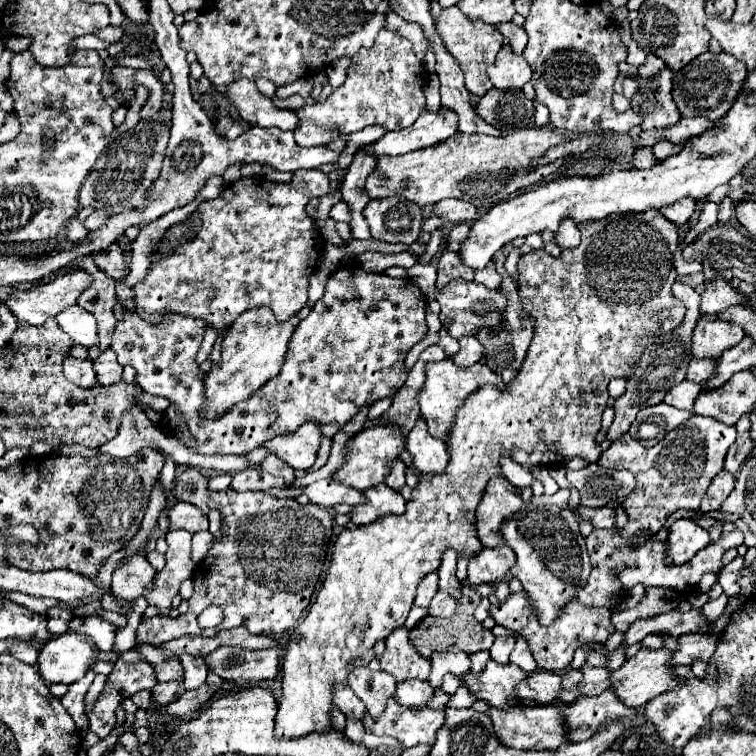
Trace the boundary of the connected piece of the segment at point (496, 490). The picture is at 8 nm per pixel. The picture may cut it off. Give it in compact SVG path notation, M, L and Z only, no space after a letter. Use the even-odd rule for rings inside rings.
M503 476L491 478L491 482L487 482L483 498L477 506L477 534L479 534L479 540L481 540L483 546L501 546L501 544L505 544L503 536L499 534L499 526L501 526L503 520L511 518L511 514L515 514L521 508L521 504L523 504L523 500L517 494L517 488L511 486Z

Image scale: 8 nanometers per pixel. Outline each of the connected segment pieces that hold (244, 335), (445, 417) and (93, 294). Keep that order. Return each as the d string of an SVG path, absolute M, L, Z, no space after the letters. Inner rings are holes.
M255 308L243 312L237 322L227 330L223 340L223 354L219 362L213 362L211 372L205 378L207 402L203 404L203 420L219 418L231 410L233 404L249 398L263 384L267 384L275 374L279 374L283 366L283 356L287 352L289 338L299 324L297 318L289 318L287 322L277 322L275 314L267 308Z
M445 358L441 362L427 362L425 376L427 376L425 384L417 394L417 400L421 406L421 416L425 418L431 436L443 438L443 440L447 440L447 434L451 430L451 422L455 420L455 410L459 406L463 406L463 402L467 400L467 396L471 392L479 390L483 384L495 384L499 388L505 388L505 382L499 378L499 374L489 370L489 366L485 362L477 362L469 368L461 368L461 366L453 364L451 358Z
M93 256L75 258L73 262L67 264L67 268L71 268L73 271L85 270L87 274L93 276L91 284L79 296L77 306L81 306L83 310L91 312L95 316L95 320L97 320L99 342L95 346L87 348L87 360L95 360L103 350L107 350L111 346L111 334L113 334L115 324L117 324L117 320L113 316L115 280L95 266Z

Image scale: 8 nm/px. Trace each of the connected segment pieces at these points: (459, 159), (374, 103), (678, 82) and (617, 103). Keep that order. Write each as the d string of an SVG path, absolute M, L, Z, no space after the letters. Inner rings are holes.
M549 128L515 130L505 138L457 132L449 140L449 144L439 144L427 150L415 150L403 156L379 158L377 168L367 178L365 190L371 198L403 196L411 202L417 202L419 206L435 204L443 198L459 198L465 202L475 202L475 206L479 206L479 214L483 214L491 206L511 198L515 192L525 190L533 182L541 182L549 176L549 172L557 172L563 162L533 168L533 158L539 158L549 150L549 146L555 146L563 140L565 136L561 132ZM379 172L385 174L385 178L379 178Z
M383 28L369 50L359 50L357 56L351 58L345 82L335 88L323 104L315 102L297 110L301 124L295 130L295 142L311 148L325 146L337 136L347 136L373 124L379 124L385 130L401 130L411 126L425 108L425 80L421 78L425 78L423 64L411 52L411 42L397 32Z
M705 52L691 60L685 68L675 72L673 78L673 100L681 112L681 116L707 116L711 120L727 114L731 104L735 102L743 82L747 78L747 66L743 62L731 58L729 54L711 54Z
M619 74L619 76L617 76L617 80L615 80L615 92L613 92L613 108L615 108L617 112L625 112L625 110L629 108L629 100L623 96L623 88L621 88L621 84L623 84L623 78L625 78L625 74Z

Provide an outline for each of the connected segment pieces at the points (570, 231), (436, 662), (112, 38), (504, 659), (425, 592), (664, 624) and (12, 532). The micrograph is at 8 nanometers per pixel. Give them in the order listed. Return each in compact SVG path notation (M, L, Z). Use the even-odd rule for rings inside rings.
M569 218L559 224L559 230L557 230L557 244L561 250L565 248L575 248L579 246L579 230L575 230L575 222L571 222Z
M449 646L441 652L433 652L431 654L431 674L427 678L427 682L433 688L441 686L441 678L447 673L452 673L456 676L461 676L470 670L471 660L467 656L467 652L463 652L457 646Z
M107 26L107 28L103 28L97 36L101 38L101 40L107 40L107 42L119 42L121 38L123 38L123 28L119 28L119 26Z
M507 636L495 638L495 644L489 650L491 658L499 664L509 664L509 654L513 650L513 644L515 644L515 638L507 638Z
M433 572L433 574L427 574L427 576L421 580L421 584L417 586L415 604L427 608L429 602L431 602L431 598L435 596L437 590L439 590L439 588L437 588L437 574L435 574L435 572Z
M693 608L689 612L679 612L671 610L665 614L659 614L655 618L639 620L631 624L631 630L625 634L625 644L637 644L641 642L647 634L663 634L663 636L681 636L689 632L699 632L705 630L707 618L701 614L701 610Z
M11 526L11 528L7 528L7 530L3 530L3 534L7 534L7 536L13 536L13 538L19 538L19 542L37 542L39 540L39 536L35 534L35 528L33 526Z

